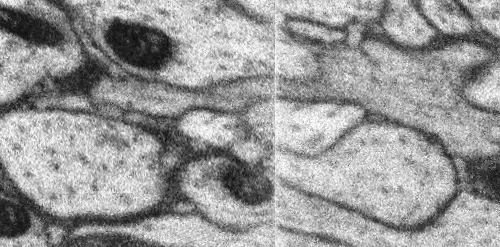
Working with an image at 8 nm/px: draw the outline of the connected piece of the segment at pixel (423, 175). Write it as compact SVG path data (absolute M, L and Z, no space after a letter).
M365 123L321 157L299 153L267 155L267 171L283 175L293 187L363 211L377 221L419 229L441 215L457 197L459 175L445 147L419 129L395 123Z

